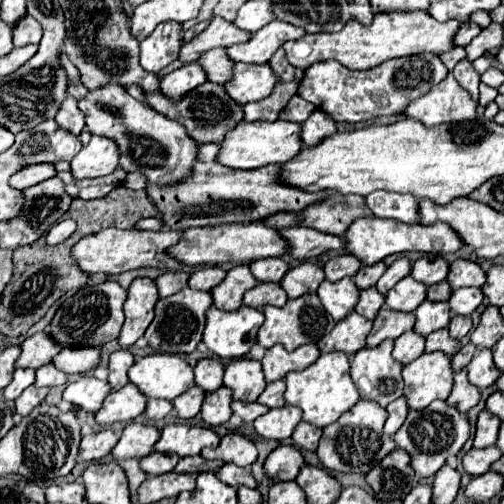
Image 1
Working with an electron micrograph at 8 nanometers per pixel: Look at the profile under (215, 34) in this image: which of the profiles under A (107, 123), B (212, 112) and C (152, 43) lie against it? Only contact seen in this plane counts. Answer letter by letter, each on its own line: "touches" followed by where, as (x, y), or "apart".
A: apart
B: apart
C: touches (179, 50)

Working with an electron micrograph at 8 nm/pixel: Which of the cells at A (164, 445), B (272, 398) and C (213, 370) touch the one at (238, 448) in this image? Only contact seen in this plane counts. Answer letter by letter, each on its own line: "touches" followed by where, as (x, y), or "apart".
A: touches (211, 447)
B: apart
C: apart

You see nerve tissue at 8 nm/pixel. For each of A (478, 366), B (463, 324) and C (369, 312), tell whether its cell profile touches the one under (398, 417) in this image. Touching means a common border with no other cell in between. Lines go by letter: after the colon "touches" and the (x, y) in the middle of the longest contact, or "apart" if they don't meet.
A: apart
B: apart
C: apart

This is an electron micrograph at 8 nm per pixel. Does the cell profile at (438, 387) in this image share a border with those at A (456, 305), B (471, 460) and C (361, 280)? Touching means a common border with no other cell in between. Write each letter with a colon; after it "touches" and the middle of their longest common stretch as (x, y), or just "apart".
A: apart
B: apart
C: apart

